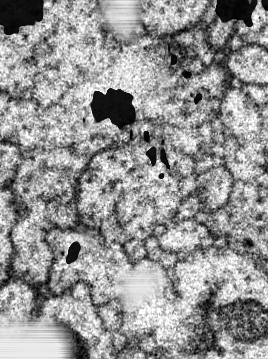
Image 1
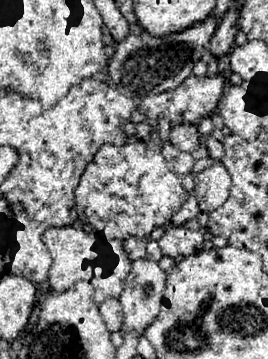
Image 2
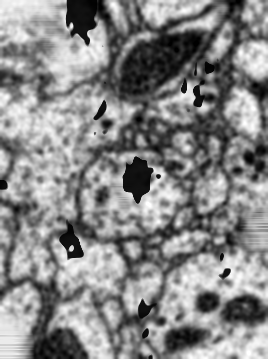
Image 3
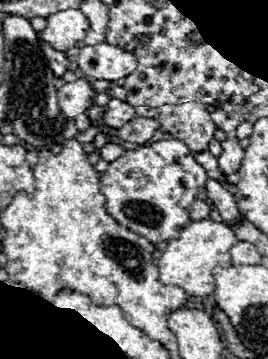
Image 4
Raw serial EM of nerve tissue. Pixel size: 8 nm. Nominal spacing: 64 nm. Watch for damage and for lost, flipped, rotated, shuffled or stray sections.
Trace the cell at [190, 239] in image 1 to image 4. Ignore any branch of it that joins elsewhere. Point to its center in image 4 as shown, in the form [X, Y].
[230, 158]

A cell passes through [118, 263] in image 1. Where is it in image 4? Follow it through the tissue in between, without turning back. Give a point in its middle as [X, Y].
[189, 262]

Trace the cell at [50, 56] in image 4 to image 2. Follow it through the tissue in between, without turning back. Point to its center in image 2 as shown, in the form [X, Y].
[224, 39]

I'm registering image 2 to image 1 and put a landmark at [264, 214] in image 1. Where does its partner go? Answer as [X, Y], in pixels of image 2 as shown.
[264, 212]

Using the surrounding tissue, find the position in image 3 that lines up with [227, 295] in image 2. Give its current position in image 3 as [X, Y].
[229, 288]

